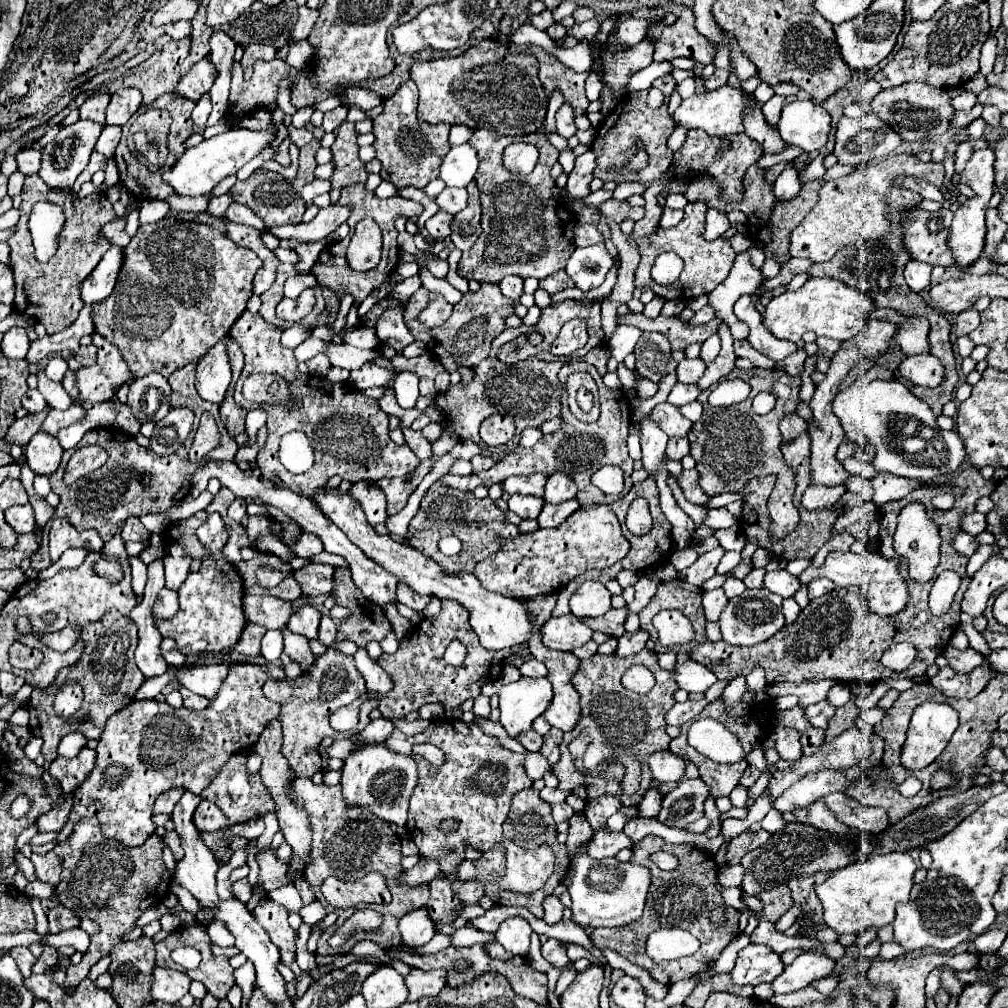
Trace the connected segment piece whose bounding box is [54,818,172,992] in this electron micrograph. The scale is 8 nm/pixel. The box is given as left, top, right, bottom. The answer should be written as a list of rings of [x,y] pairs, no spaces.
[[[92,818],[76,824],[74,832],[64,842],[58,842],[54,846],[54,852],[62,860],[60,884],[56,886],[58,902],[74,910],[80,918],[90,918],[100,926],[100,932],[90,936],[90,952],[84,954],[80,964],[68,966],[64,986],[70,986],[70,992],[74,992],[90,968],[102,956],[108,956],[110,948],[122,942],[124,936],[136,928],[136,924],[130,922],[136,922],[136,916],[140,916],[150,904],[162,902],[170,888],[172,876],[162,860],[162,838],[158,834],[150,836],[140,848],[128,848],[120,842],[108,840],[100,832],[98,820]]]

